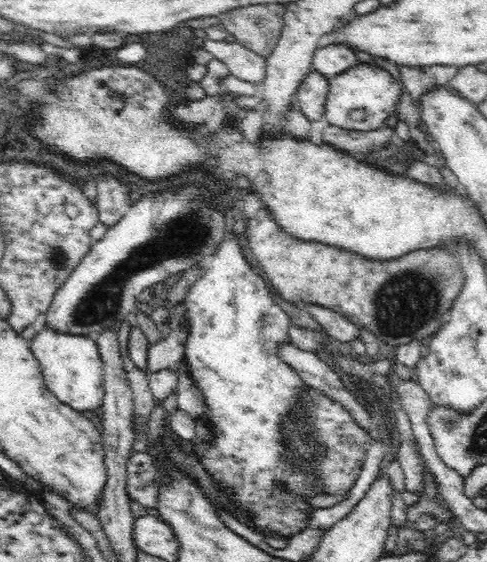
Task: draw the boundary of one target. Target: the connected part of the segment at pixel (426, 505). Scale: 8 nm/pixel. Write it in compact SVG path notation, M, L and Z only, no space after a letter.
M416 438L413 440L413 443L415 443L418 456L422 458L422 482L424 482L424 486L423 493L418 494L419 501L411 506L409 512L407 512L409 523L417 522L417 520L421 520L423 516L429 516L436 520L436 522L439 521L439 524L443 524L444 527L448 527L448 525L456 520L457 515L452 512L450 506L447 505L447 501L443 499L435 475L429 473L427 462L423 459L423 455L420 454L420 448L418 448L418 444L416 444Z

